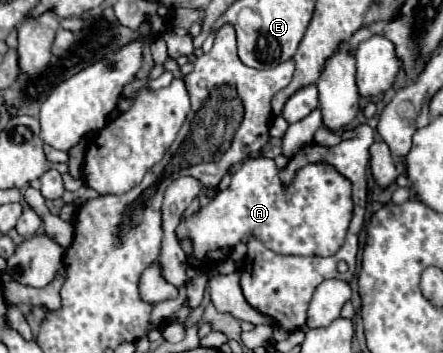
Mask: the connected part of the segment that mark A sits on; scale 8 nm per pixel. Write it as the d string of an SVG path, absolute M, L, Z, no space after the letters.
M249 157L233 173L231 185L177 227L177 237L193 239L193 253L203 267L227 259L239 241L257 235L271 251L283 255L333 255L345 241L353 215L351 185L333 167L314 163L297 171L288 187L283 187L269 157Z

